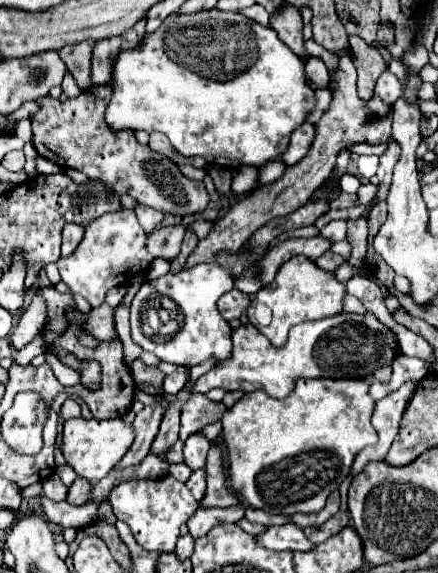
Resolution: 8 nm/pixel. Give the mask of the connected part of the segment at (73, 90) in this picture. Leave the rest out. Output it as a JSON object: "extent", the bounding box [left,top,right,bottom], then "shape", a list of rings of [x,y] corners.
{"extent":[62,73,82,97],"shape":[[[70,73],[64,75],[64,81],[62,81],[62,91],[68,95],[68,97],[76,97],[82,93],[82,89],[78,87],[78,83],[74,83],[74,77]]]}

